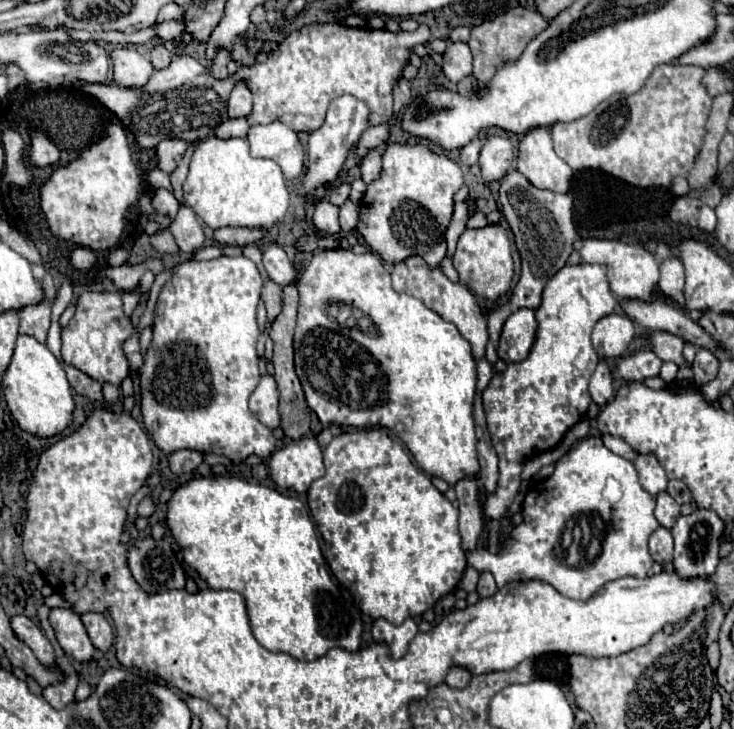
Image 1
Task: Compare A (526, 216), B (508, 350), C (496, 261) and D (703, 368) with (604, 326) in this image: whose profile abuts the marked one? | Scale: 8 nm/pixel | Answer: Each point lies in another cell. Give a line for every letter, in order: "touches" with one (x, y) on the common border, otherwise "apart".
A: apart
B: apart
C: apart
D: apart

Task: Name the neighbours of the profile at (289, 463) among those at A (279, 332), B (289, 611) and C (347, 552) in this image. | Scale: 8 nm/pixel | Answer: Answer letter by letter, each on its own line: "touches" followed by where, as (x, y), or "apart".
A: touches (300, 438)
B: touches (288, 493)
C: touches (318, 477)

